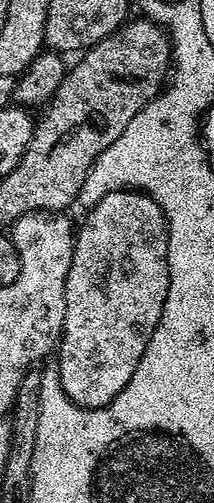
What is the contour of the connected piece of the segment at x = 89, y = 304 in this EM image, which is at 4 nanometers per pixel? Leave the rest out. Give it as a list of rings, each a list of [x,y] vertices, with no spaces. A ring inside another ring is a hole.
[[[133,189],[106,193],[85,216],[76,229],[74,254],[64,283],[64,327],[56,350],[56,368],[64,395],[72,403],[82,409],[99,409],[128,387],[128,379],[132,379],[132,371],[136,371],[136,363],[140,363],[140,355],[144,355],[148,339],[160,323],[170,286],[168,239],[162,209],[146,193]]]

